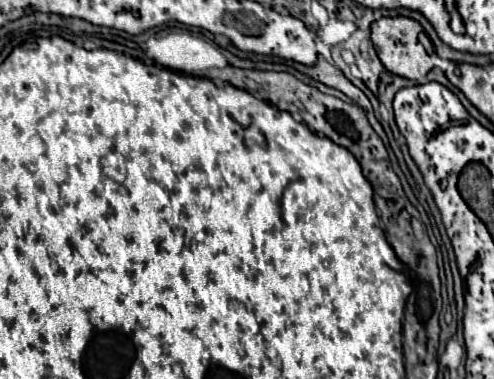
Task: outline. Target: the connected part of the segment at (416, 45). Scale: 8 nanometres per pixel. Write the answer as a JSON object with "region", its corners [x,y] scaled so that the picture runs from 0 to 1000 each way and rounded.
{"region":[[[802,42],[802,47],[769,47],[765,58],[753,63],[753,111],[757,127],[765,137],[765,153],[773,158],[777,179],[802,201],[818,201],[830,211],[846,211],[854,201],[862,201],[879,174],[883,174],[883,148],[866,142],[858,132],[858,121],[850,116],[850,84],[854,69],[834,53],[834,47],[818,47],[818,42]]]}

